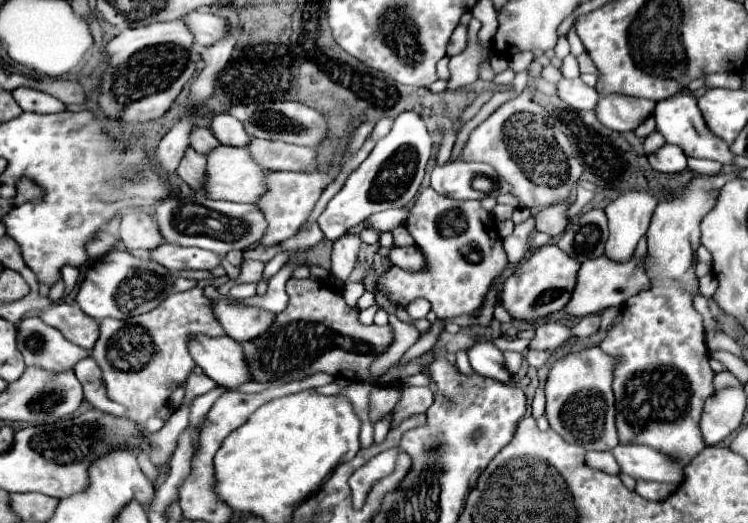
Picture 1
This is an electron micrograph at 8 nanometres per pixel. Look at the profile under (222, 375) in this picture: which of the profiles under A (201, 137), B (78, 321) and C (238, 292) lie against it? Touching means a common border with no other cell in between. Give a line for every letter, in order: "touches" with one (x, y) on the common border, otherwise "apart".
A: apart
B: apart
C: apart

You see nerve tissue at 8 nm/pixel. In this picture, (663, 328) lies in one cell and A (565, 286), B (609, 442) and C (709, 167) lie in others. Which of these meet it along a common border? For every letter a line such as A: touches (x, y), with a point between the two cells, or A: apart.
A: apart
B: touches (612, 389)
C: touches (707, 174)

